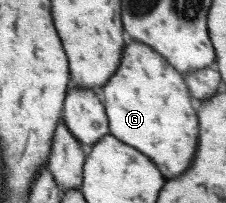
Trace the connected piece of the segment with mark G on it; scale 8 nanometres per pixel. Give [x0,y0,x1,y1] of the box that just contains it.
[101,41,198,179]

